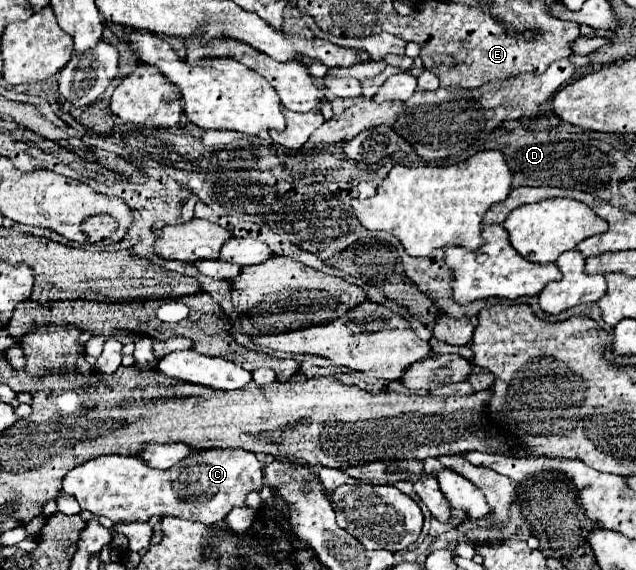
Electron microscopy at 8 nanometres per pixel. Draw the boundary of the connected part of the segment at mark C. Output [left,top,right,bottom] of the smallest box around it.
[62,450,262,526]

